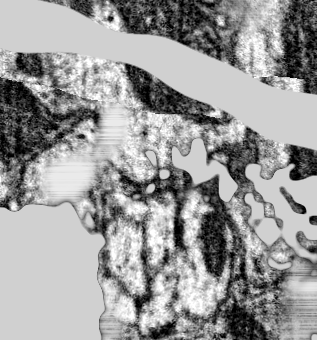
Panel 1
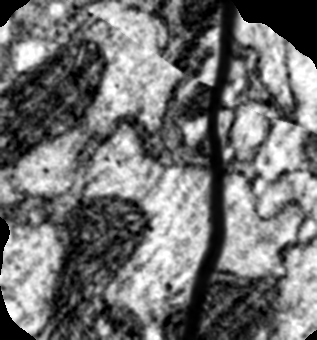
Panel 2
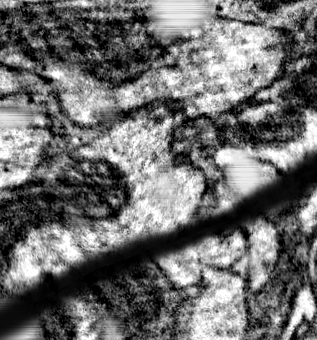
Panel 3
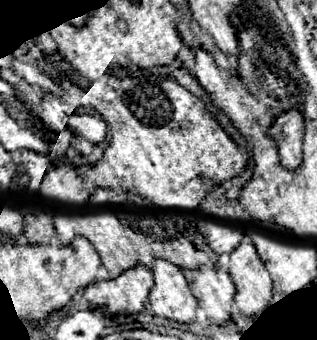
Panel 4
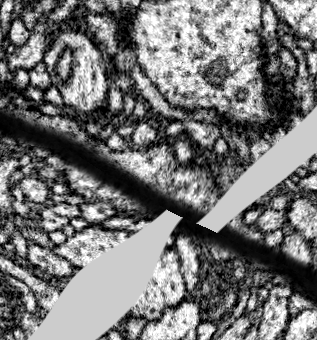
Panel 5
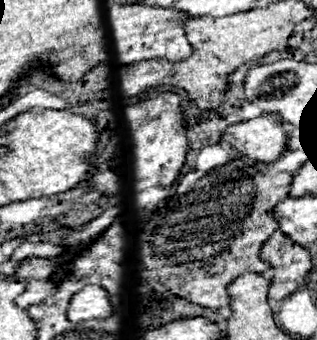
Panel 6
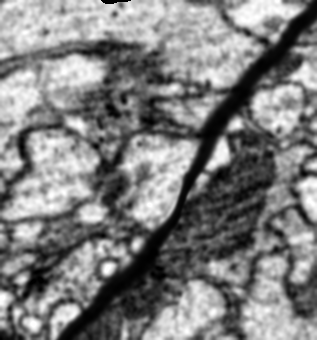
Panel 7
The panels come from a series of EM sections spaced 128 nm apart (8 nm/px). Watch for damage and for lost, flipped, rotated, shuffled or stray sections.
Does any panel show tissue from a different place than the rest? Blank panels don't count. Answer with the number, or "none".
5

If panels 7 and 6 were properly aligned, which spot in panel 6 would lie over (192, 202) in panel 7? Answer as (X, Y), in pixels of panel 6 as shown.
(186, 193)

